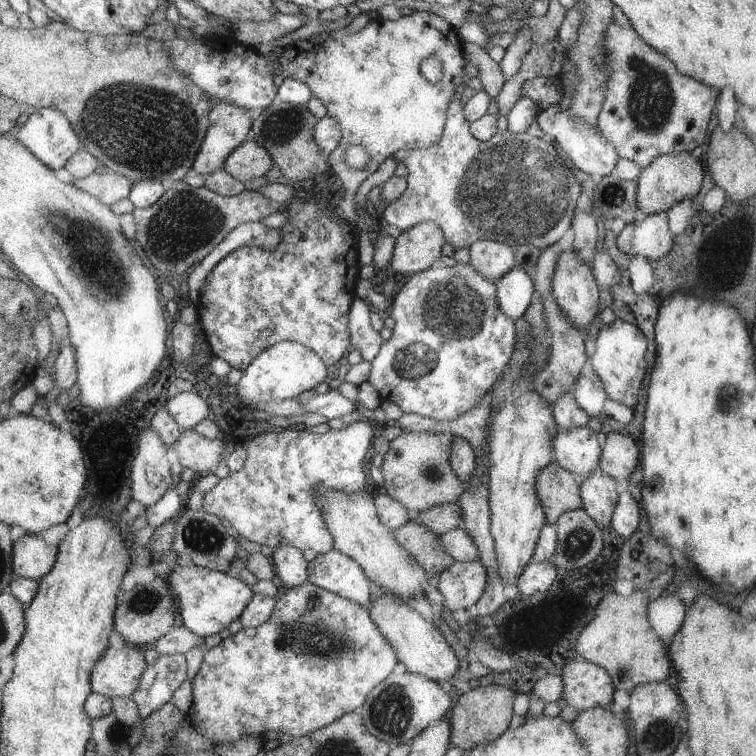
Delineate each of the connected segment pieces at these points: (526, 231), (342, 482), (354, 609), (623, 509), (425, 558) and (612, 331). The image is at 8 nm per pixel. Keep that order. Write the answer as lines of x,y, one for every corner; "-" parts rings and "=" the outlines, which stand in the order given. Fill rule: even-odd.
452,98
450,107
448,110
448,123
446,124
444,135
441,140
430,147
424,149
407,149
404,151
396,152
395,159
405,164
408,169
407,190
393,202
386,204
383,210
383,222
389,223
399,227
402,231
411,230
418,224
425,221
436,222
442,229
444,229
444,235
447,242
455,248
469,249
476,244
477,241
487,239
488,241
497,241
501,244
508,244
514,248
523,246
523,244
531,244
535,248
544,251
546,248
552,247
555,242
566,241
572,232
572,224
576,219
577,212
577,200
581,198
583,194
583,186
581,186
581,180
577,180
577,167
573,168
573,160
569,159
565,153
561,152
561,147
556,142
545,142
541,139
541,136
533,136
533,132
524,132
523,134
517,134
509,130
499,131
494,134
489,140
482,141
473,136
471,132
471,123
468,121
467,113
465,112
465,105
461,102
461,98
=
363,419
345,430
330,429
322,435
311,432
309,428
284,429
281,432
257,435
247,442
248,457
245,466
239,472
230,473
219,480
204,495
201,510
227,520
230,522
230,529
237,536
259,543
267,552
273,552
285,545
300,548
302,551
311,548
319,554
331,552
335,549
334,538
316,503
316,490
335,489
349,494
370,490
363,466
369,448
374,446
375,434
375,426
=
308,583
305,586
287,589
284,595
276,602
272,617
261,626
243,626
239,632
229,635
226,639
221,640
218,645
207,650
201,670
197,673
191,685
193,692
192,704
186,714
188,714
190,724
196,727
197,732
208,737
215,737
221,743
235,743
239,739
247,737
268,738
276,735
275,732
277,734
291,734
293,737
307,736
320,728
333,724
346,714
359,711
371,691
393,673
399,661
394,646
385,638
384,633
375,624
369,608
337,593
328,592
323,588
=
629,491
620,493
617,501
616,514
612,518
612,528
625,540
631,538
641,526
641,507
=
412,518
407,524
395,530
396,539
419,562
432,577
451,568
454,558
442,545
441,537
435,534
427,525
=
617,319
612,325
603,325
596,338
595,352
590,357
590,364
603,381
607,394
631,410
639,404
639,392
647,376
647,350
645,334
635,328
633,322

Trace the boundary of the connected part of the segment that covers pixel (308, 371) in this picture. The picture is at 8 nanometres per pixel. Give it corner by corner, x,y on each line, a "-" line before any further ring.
281,341
262,352
247,370
237,384
237,391
247,404
269,403
270,401
284,401
297,399
299,396
313,394
313,388
320,382
327,382
329,370
325,361
304,344
293,341

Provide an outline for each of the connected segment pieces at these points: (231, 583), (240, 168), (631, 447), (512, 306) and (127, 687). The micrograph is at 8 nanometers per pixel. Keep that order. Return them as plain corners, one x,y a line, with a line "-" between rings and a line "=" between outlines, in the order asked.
178,565
170,573
164,574
164,578
176,599
183,626
203,638
227,629
231,622
240,618
254,597
253,590
243,580
201,565
=
250,139
227,157
224,169
237,180
254,186
265,178
265,174
273,168
273,163
269,151
=
611,431
607,434
606,443
602,449
602,459
599,471
610,477
631,478
635,472
635,466
641,460
641,452
635,444
635,440
624,431
=
514,267
498,282
499,308
514,321
525,318
535,296
535,283
523,268
=
127,644
123,649
109,647
93,669
95,693
109,698
129,697
139,690
144,672
148,670
144,648

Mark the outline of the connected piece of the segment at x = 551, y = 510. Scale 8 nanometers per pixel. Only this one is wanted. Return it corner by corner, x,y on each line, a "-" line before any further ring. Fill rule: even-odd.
557,462
540,472
536,487
549,524
556,526
567,511
584,508
584,481
584,477
570,473

